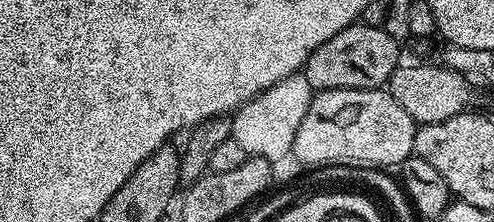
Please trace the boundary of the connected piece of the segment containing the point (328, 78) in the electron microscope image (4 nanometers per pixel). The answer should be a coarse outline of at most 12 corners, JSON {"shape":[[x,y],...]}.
{"shape":[[351,23],[303,65],[313,92],[374,91],[401,66],[383,26]]}

